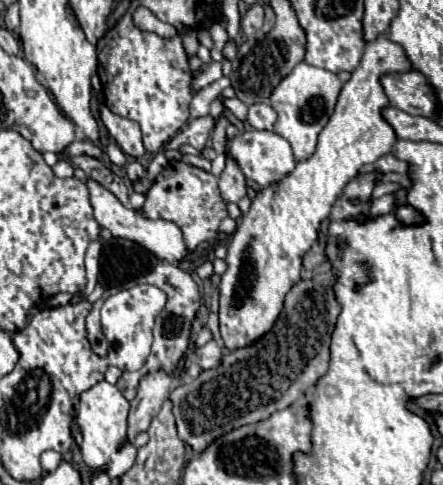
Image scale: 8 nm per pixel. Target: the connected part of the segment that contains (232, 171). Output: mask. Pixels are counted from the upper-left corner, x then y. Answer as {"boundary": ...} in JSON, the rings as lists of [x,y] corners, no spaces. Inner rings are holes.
{"boundary":[[[226,158],[226,168],[220,174],[218,184],[224,202],[238,202],[246,196],[246,176],[236,166],[236,162],[232,162],[232,158]]]}

